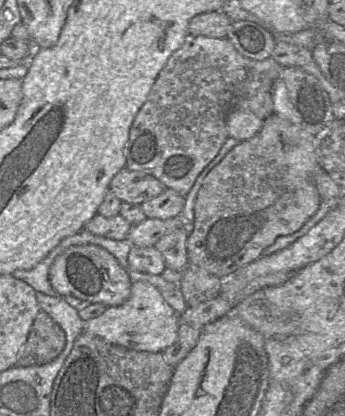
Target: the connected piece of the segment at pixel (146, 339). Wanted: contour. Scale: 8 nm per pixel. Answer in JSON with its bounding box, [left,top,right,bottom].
[83,281,179,353]

